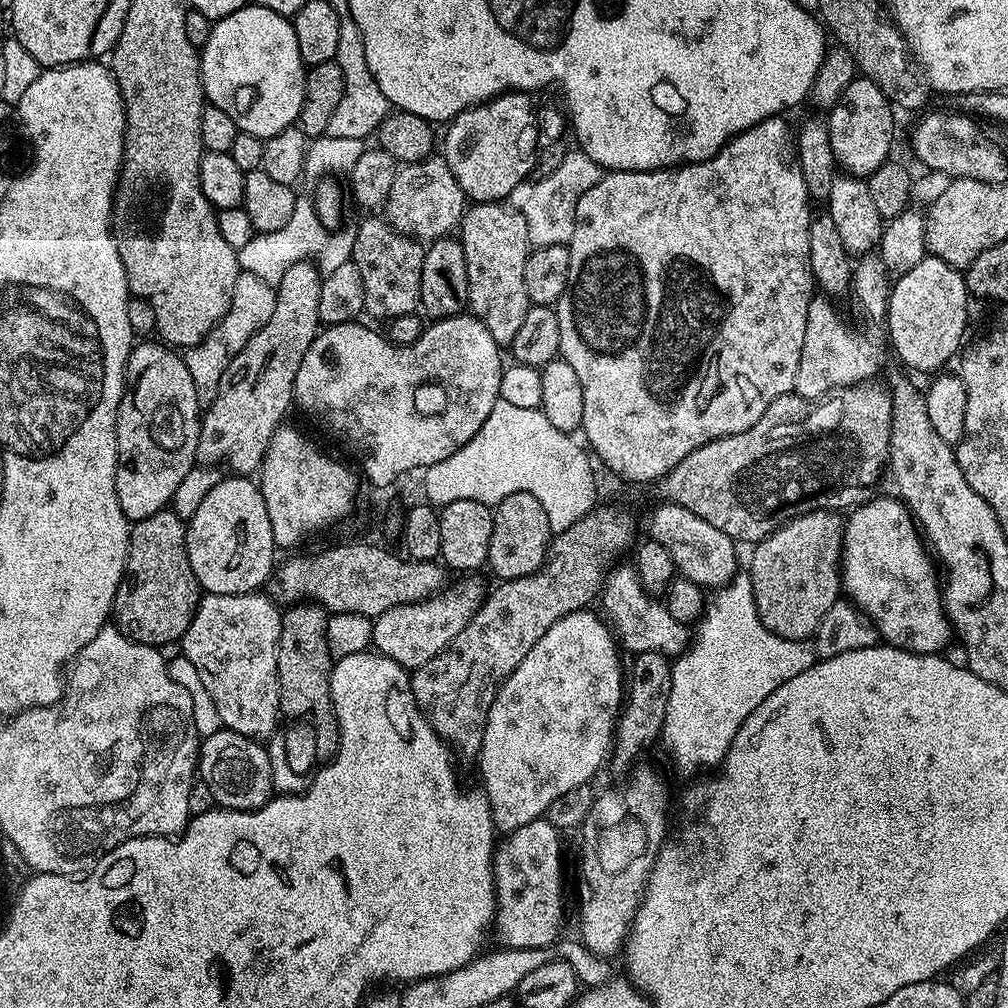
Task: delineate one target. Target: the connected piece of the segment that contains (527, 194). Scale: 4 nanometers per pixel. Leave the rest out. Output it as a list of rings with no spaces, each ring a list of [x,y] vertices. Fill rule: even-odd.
[[[570,150],[562,162],[558,162],[558,170],[539,178],[524,180],[509,194],[507,203],[518,209],[522,218],[526,218],[528,239],[537,248],[554,246],[555,244],[567,245],[569,238],[574,234],[576,221],[576,204],[600,181],[602,169],[587,154],[579,150]]]

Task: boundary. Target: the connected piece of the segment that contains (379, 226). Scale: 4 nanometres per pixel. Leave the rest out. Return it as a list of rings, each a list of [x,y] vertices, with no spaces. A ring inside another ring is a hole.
[[[376,214],[369,216],[372,216],[369,220],[357,223],[357,238],[351,259],[351,263],[358,266],[358,274],[362,274],[364,312],[383,318],[416,312],[420,308],[425,245],[393,228],[387,219],[380,217],[379,220]]]

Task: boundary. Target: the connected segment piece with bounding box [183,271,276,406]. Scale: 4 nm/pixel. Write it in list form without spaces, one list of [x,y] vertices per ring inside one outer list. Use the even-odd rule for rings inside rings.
[[[241,271],[238,282],[234,282],[234,294],[230,302],[230,310],[226,310],[224,317],[217,322],[214,330],[202,338],[193,348],[183,353],[186,362],[186,370],[190,370],[190,379],[194,382],[194,394],[201,406],[207,406],[214,402],[218,394],[218,382],[222,382],[222,374],[226,374],[226,366],[242,354],[242,346],[270,322],[274,314],[274,302],[276,301],[275,287],[268,285],[255,274]]]

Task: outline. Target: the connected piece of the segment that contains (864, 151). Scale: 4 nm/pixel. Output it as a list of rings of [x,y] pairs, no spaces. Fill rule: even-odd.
[[[857,78],[846,86],[842,98],[827,113],[830,130],[830,150],[834,150],[837,169],[861,178],[878,170],[893,155],[892,143],[896,140],[894,105],[873,80]]]

